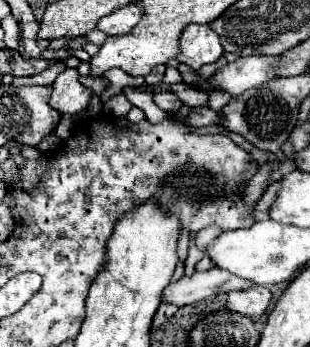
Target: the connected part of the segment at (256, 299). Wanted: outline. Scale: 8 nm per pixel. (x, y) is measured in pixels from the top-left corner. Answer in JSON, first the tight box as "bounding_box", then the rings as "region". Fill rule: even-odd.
{"bounding_box":[227,287,271,321],"region":[[[253,287],[249,291],[233,291],[227,295],[227,309],[257,321],[269,307],[271,293],[267,287]]]}

